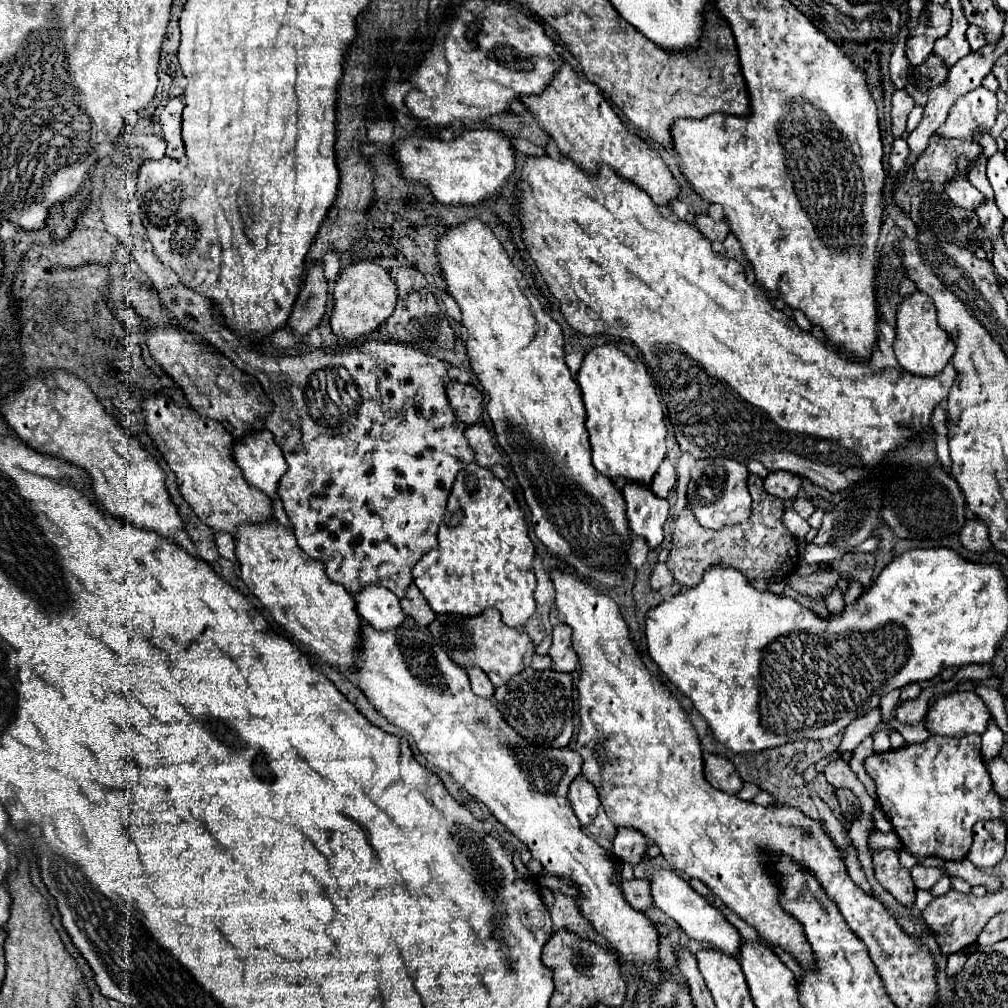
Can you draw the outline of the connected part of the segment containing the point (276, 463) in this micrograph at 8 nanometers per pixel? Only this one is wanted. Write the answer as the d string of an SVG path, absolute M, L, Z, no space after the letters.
M263 430L235 442L235 462L243 470L245 480L267 496L277 498L277 484L285 476L287 464L273 434Z

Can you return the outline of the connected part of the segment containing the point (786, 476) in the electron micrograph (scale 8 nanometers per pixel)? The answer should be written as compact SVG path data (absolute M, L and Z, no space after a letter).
M769 472L765 478L765 490L773 496L781 496L783 500L789 500L799 494L801 490L801 476L793 476L791 472Z

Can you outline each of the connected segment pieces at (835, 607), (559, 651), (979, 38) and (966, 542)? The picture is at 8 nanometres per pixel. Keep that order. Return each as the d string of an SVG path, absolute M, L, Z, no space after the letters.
M835 590L835 594L831 596L827 596L827 600L825 600L825 604L827 604L827 610L833 614L833 616L841 616L843 614L843 610L845 610L845 602L843 602L843 594L839 592L839 590Z
M557 624L551 636L553 636L553 646L549 650L549 656L553 658L553 670L573 672L579 660L571 648L571 628L567 624Z
M973 24L967 28L967 40L969 40L973 52L979 50L979 48L983 48L987 44L982 30L979 30L979 28L973 28Z
M979 518L967 520L967 524L961 530L961 542L965 548L975 550L975 552L983 552L983 550L991 548L989 530L985 528L985 522Z

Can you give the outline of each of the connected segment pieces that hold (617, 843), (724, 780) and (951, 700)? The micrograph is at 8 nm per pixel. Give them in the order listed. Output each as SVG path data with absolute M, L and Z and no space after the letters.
M619 828L617 836L613 840L613 854L627 864L639 864L645 856L645 838L643 834L629 830L629 828Z
M709 752L703 754L703 760L705 760L705 778L709 780L713 788L727 792L727 794L739 792L743 782L731 760L727 760L725 756L709 754Z
M951 692L933 702L925 716L925 726L933 736L983 734L989 720L985 702L975 692Z

